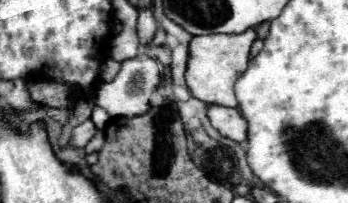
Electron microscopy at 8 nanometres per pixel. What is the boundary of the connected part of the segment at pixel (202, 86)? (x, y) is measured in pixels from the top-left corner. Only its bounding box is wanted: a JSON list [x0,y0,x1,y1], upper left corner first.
[186,30,256,108]

